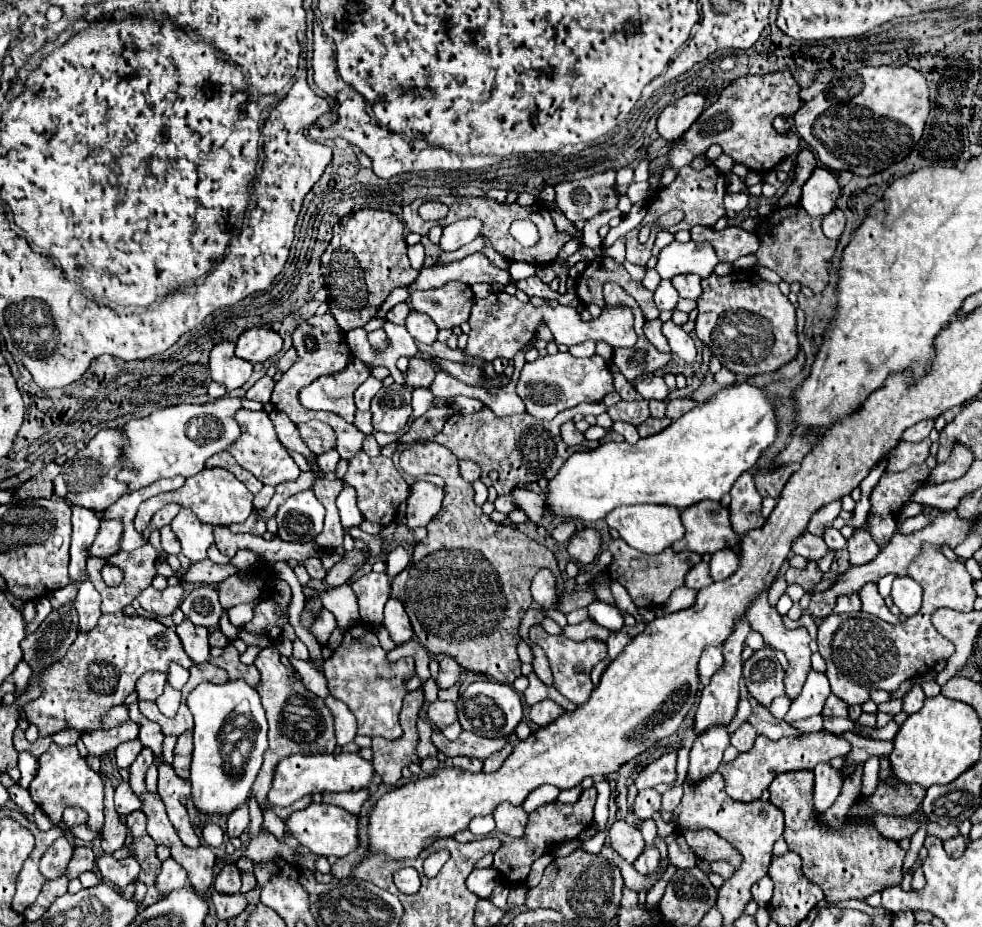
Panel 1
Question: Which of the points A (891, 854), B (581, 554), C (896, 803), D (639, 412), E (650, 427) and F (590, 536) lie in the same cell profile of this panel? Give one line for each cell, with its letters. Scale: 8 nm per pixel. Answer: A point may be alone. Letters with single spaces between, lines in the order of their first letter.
A C
B F
D
E

